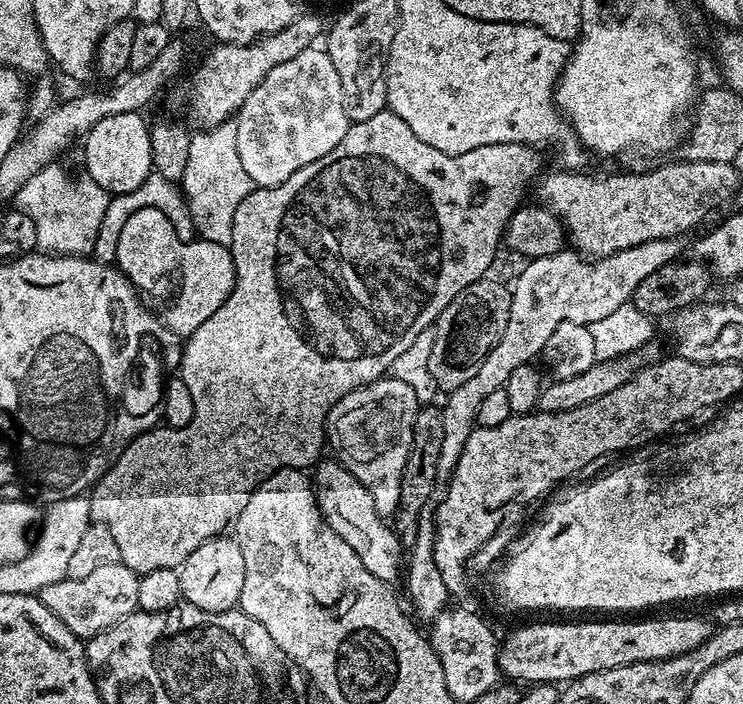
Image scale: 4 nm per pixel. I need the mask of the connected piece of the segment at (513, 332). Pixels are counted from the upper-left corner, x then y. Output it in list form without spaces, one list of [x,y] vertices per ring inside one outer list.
[[[676,238],[651,240],[593,260],[572,250],[561,250],[537,260],[529,259],[516,285],[511,285],[510,322],[506,322],[502,338],[494,350],[486,354],[486,362],[478,366],[474,378],[458,386],[458,390],[447,393],[445,400],[448,401],[442,404],[442,454],[438,457],[437,481],[447,481],[454,466],[458,466],[462,446],[466,446],[466,438],[470,438],[473,428],[477,427],[478,405],[494,394],[494,390],[502,388],[518,366],[532,364],[535,356],[537,359],[543,353],[546,338],[554,334],[557,326],[562,322],[590,325],[629,303],[642,278],[654,274],[654,270],[672,263],[681,255],[680,242]]]

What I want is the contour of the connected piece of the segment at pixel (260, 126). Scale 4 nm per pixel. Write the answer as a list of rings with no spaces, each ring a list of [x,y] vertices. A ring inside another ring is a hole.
[[[313,46],[302,50],[302,54],[290,58],[290,62],[282,62],[270,70],[246,98],[246,102],[234,117],[236,125],[236,141],[238,142],[238,158],[242,158],[242,166],[246,174],[250,174],[253,185],[258,188],[273,188],[290,178],[302,166],[310,166],[310,162],[318,162],[346,134],[350,121],[344,109],[344,91],[338,78],[338,70],[330,62],[327,51],[323,47]]]

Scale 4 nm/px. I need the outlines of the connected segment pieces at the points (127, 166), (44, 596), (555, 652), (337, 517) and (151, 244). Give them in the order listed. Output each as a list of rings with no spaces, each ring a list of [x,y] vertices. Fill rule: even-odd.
[[[139,112],[113,114],[108,118],[102,118],[96,126],[89,130],[83,137],[84,144],[84,164],[86,174],[98,182],[112,196],[126,195],[127,192],[134,191],[146,180],[152,171],[152,134],[149,121],[143,120],[144,116]]]
[[[118,563],[114,566],[102,566],[93,570],[87,578],[62,579],[58,582],[50,582],[50,586],[42,586],[39,598],[42,606],[66,626],[81,641],[87,642],[92,637],[110,630],[122,618],[137,611],[140,607],[138,602],[138,582],[140,576],[134,570],[130,570],[125,564]]]
[[[668,616],[665,620],[632,620],[636,618],[596,618],[600,620],[580,620],[584,618],[552,618],[541,624],[524,624],[516,628],[508,637],[503,637],[498,648],[498,668],[505,677],[513,681],[529,680],[529,685],[571,682],[579,676],[614,670],[618,666],[630,666],[647,660],[665,660],[683,652],[693,652],[700,644],[705,644],[714,628],[707,619],[700,616]]]
[[[321,459],[315,465],[316,480],[314,476],[314,491],[316,505],[328,528],[358,554],[362,566],[374,574],[374,578],[385,582],[392,582],[396,575],[402,572],[402,552],[395,533],[389,528],[385,517],[377,512],[372,495],[360,485],[358,478],[344,469],[339,459]]]
[[[154,208],[136,210],[127,219],[126,226],[119,235],[114,264],[128,277],[128,281],[137,293],[143,294],[148,300],[152,299],[151,307],[158,313],[167,331],[172,336],[181,336],[181,338],[187,338],[194,330],[198,330],[198,326],[202,326],[202,322],[206,322],[206,318],[210,318],[210,314],[214,314],[214,310],[218,310],[218,306],[226,302],[232,287],[236,285],[232,253],[225,245],[199,238],[192,241],[179,241],[170,222],[160,210]]]

